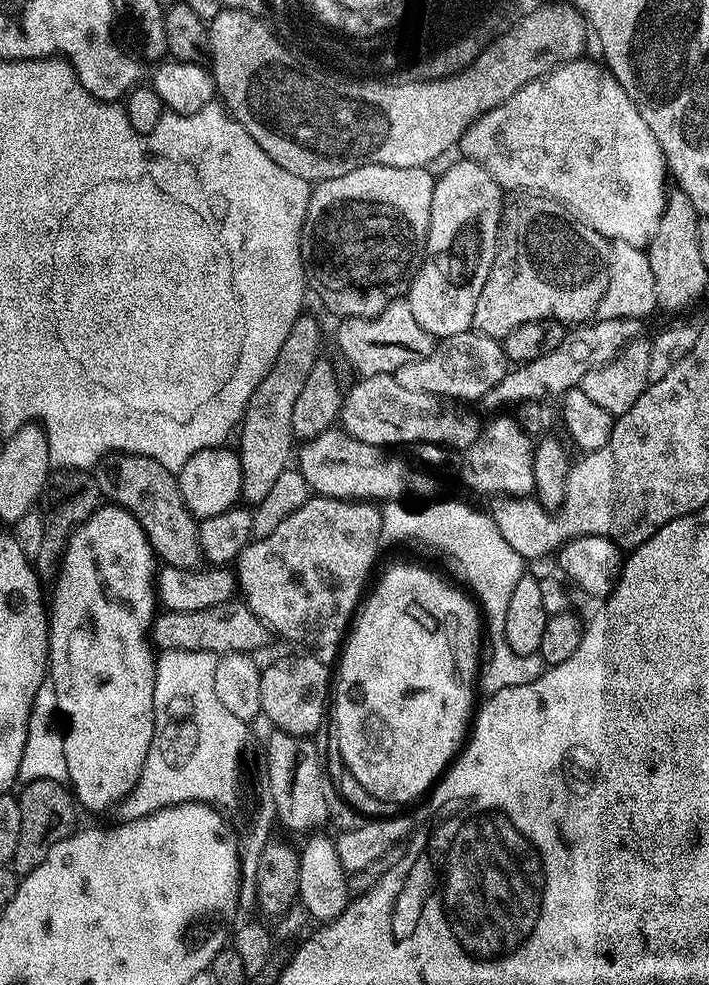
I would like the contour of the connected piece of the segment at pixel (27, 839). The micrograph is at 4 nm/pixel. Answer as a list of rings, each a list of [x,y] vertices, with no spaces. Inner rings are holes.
[[[35,780],[24,784],[21,789],[18,799],[22,810],[22,830],[18,830],[18,850],[14,850],[10,867],[17,877],[23,878],[42,866],[46,854],[50,854],[58,842],[72,835],[77,827],[78,805],[71,791],[59,780]]]

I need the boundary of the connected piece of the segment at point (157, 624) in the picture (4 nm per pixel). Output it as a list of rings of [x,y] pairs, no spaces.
[[[243,602],[219,604],[206,610],[193,612],[161,611],[152,621],[150,639],[157,649],[182,650],[183,652],[247,652],[256,654],[268,644],[270,630],[248,609]]]

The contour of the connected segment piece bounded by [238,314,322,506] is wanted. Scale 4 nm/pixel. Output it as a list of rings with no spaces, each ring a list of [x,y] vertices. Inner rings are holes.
[[[301,314],[290,328],[290,334],[282,344],[274,366],[266,374],[266,378],[258,382],[258,390],[254,390],[250,398],[238,432],[238,455],[242,462],[240,494],[245,501],[249,500],[249,505],[260,504],[262,498],[266,498],[266,494],[274,487],[278,474],[282,474],[290,466],[291,460],[288,459],[291,456],[293,459],[294,456],[294,402],[298,402],[298,397],[302,395],[302,385],[306,383],[310,370],[314,370],[314,362],[321,359],[321,356],[320,324],[314,317]]]

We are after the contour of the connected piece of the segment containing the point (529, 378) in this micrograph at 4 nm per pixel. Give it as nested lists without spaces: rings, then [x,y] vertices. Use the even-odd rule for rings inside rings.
[[[622,318],[597,319],[595,322],[585,322],[573,327],[565,331],[564,337],[554,350],[550,350],[549,353],[536,360],[521,363],[508,371],[502,378],[502,382],[494,386],[494,390],[486,390],[486,394],[480,397],[479,407],[504,410],[507,409],[504,408],[507,404],[515,406],[521,404],[523,400],[547,401],[548,396],[563,397],[564,393],[571,388],[580,387],[582,378],[586,378],[590,370],[598,370],[606,366],[630,341],[641,339],[640,327],[642,327],[641,321],[623,320]]]

